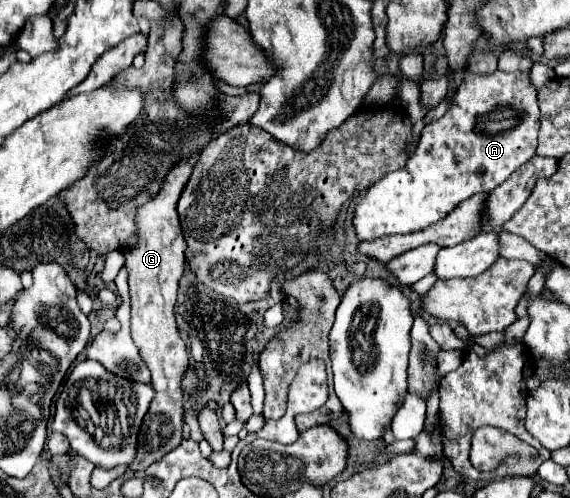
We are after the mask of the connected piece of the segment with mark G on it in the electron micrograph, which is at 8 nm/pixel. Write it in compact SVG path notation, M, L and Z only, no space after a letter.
M198 155L194 159L186 159L186 163L178 163L170 175L166 175L166 183L162 183L162 191L136 211L136 243L124 249L126 269L128 269L128 285L132 297L132 339L138 347L146 367L152 375L152 387L156 391L154 401L150 403L150 411L146 413L140 435L138 435L138 455L130 465L132 471L142 471L162 459L162 455L170 453L182 441L182 425L184 425L184 391L182 391L182 375L190 365L188 349L180 339L176 327L176 291L178 281L184 273L184 251L186 241L180 229L176 203L186 187L194 163L198 163Z

